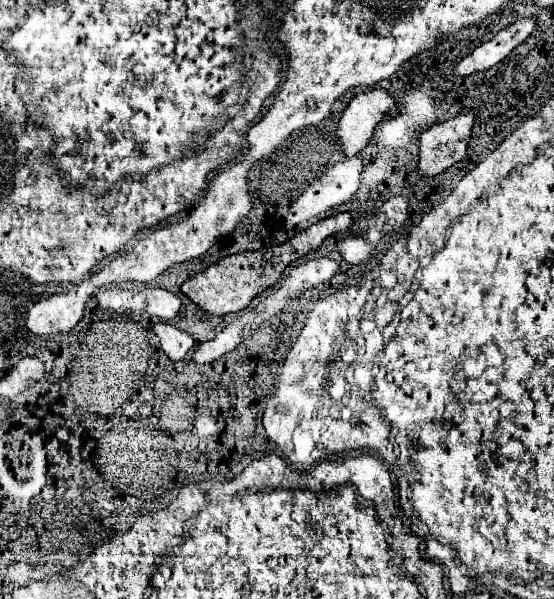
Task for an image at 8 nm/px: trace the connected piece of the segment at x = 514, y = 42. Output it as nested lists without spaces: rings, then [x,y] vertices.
[[[524,18],[524,20],[514,22],[508,28],[500,30],[492,40],[488,40],[486,44],[478,46],[474,52],[470,52],[466,58],[462,58],[456,64],[454,74],[456,76],[470,76],[470,74],[492,68],[494,64],[504,60],[518,44],[522,44],[532,34],[534,26],[536,26],[534,18]]]

